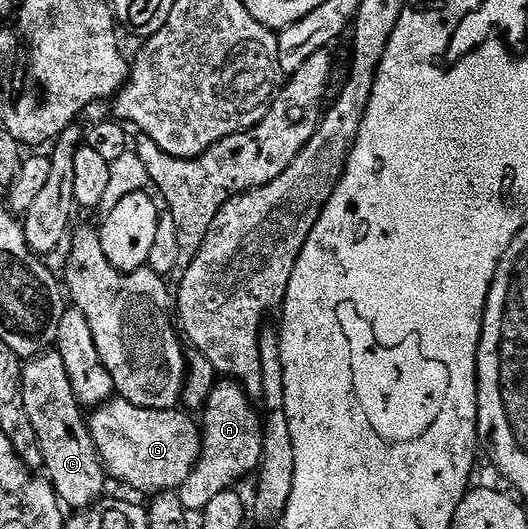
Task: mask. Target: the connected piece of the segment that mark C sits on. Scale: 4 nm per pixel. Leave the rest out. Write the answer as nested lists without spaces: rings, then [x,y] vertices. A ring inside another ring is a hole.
[[[59,352],[41,353],[22,366],[19,396],[25,415],[36,432],[45,476],[60,502],[71,511],[90,509],[104,496],[105,470],[91,438],[84,406],[80,405],[77,395],[73,395],[73,383],[69,383],[69,375],[65,372],[65,363]]]

